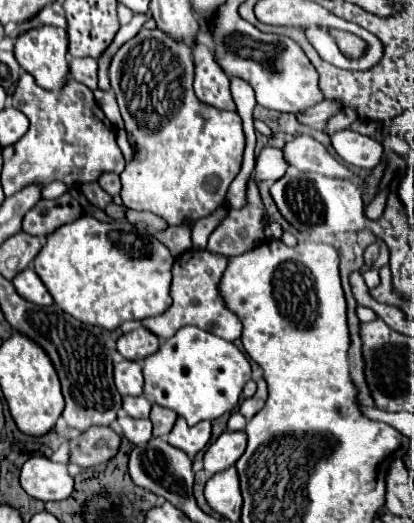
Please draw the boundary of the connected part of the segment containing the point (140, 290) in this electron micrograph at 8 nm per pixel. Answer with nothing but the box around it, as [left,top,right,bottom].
[34,215,172,331]

